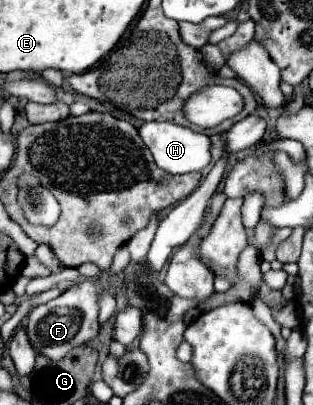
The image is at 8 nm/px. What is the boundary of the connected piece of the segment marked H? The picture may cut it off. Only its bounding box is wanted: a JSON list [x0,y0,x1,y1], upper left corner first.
[139,123,211,173]

